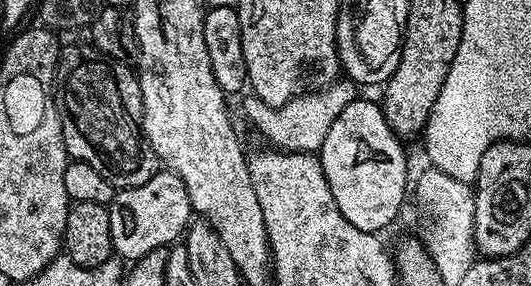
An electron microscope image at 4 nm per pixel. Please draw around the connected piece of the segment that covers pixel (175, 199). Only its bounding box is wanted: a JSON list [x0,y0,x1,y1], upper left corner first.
[108,171,194,263]

